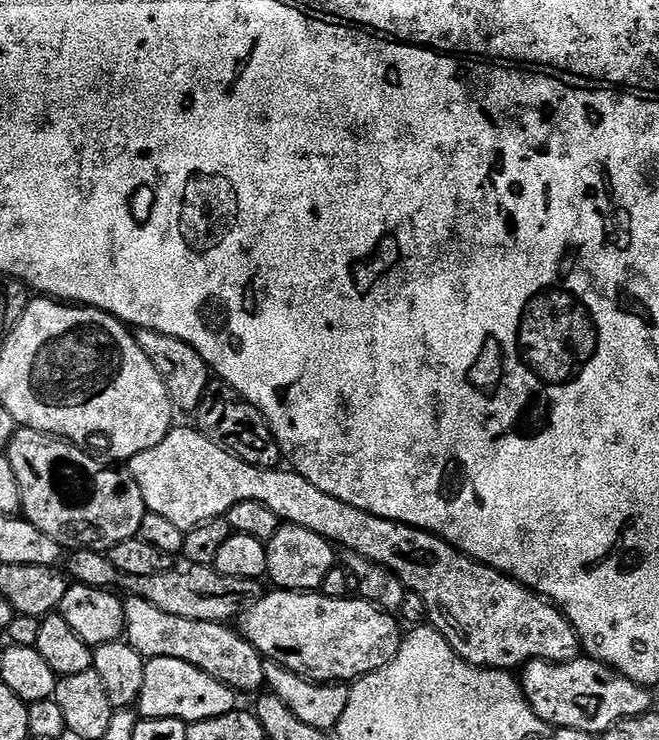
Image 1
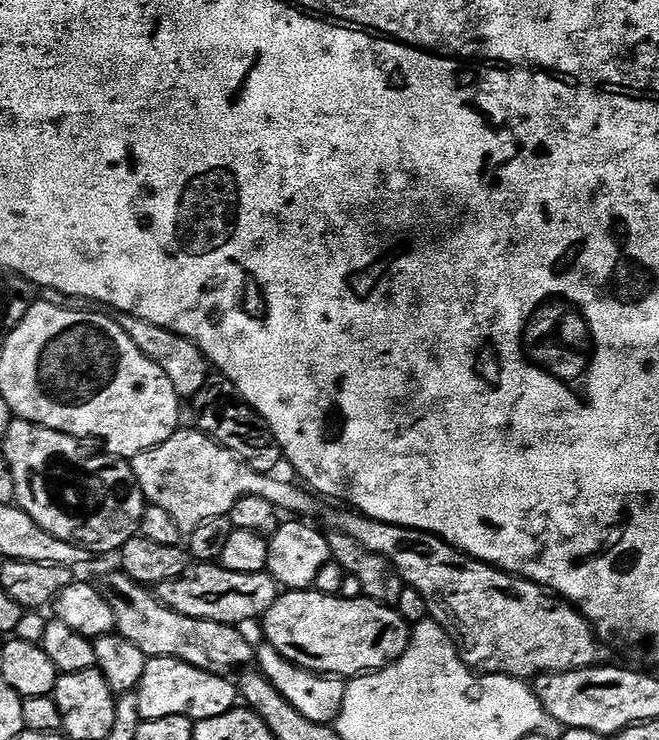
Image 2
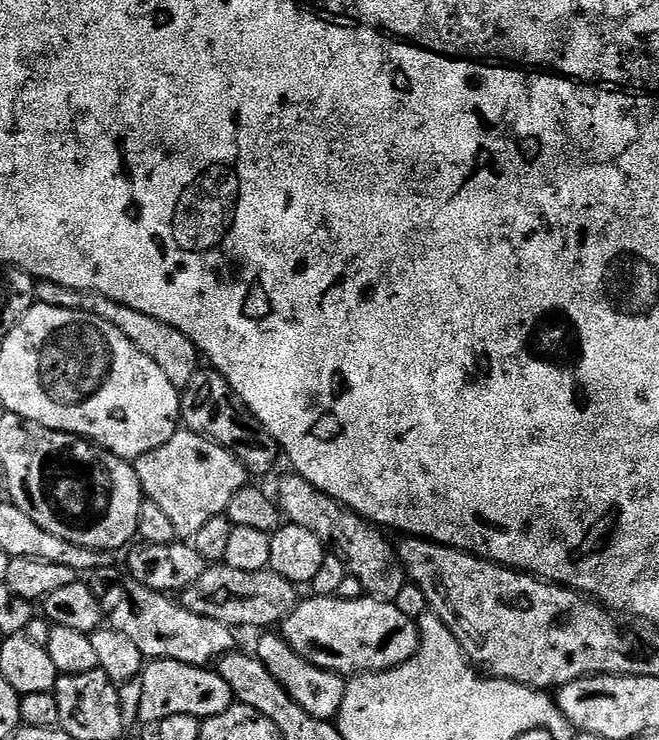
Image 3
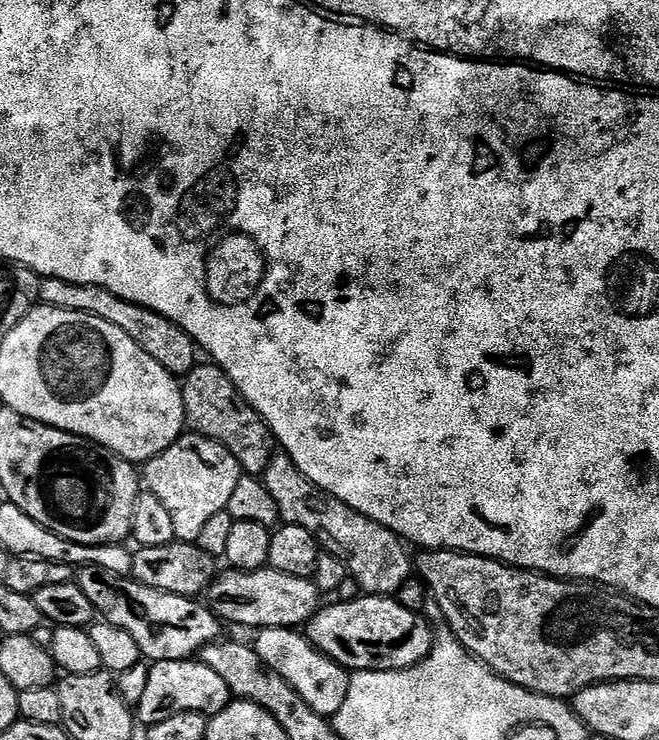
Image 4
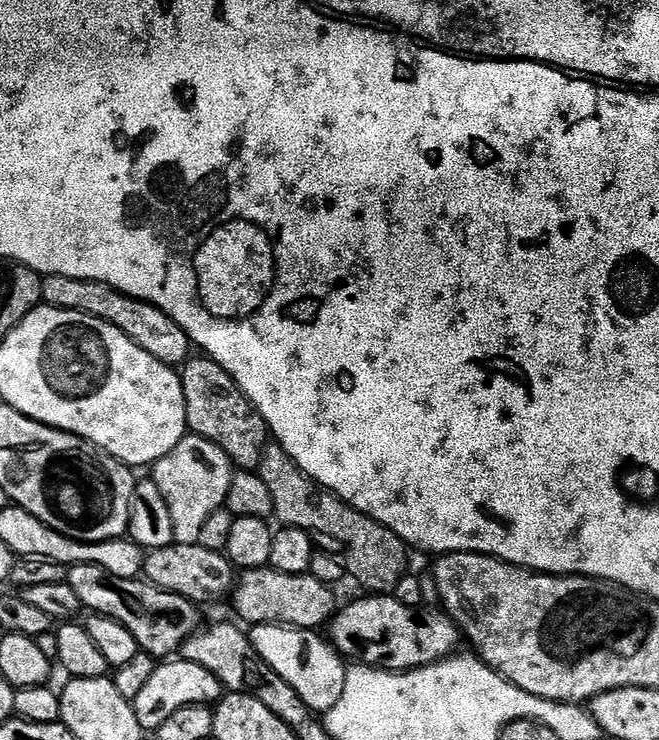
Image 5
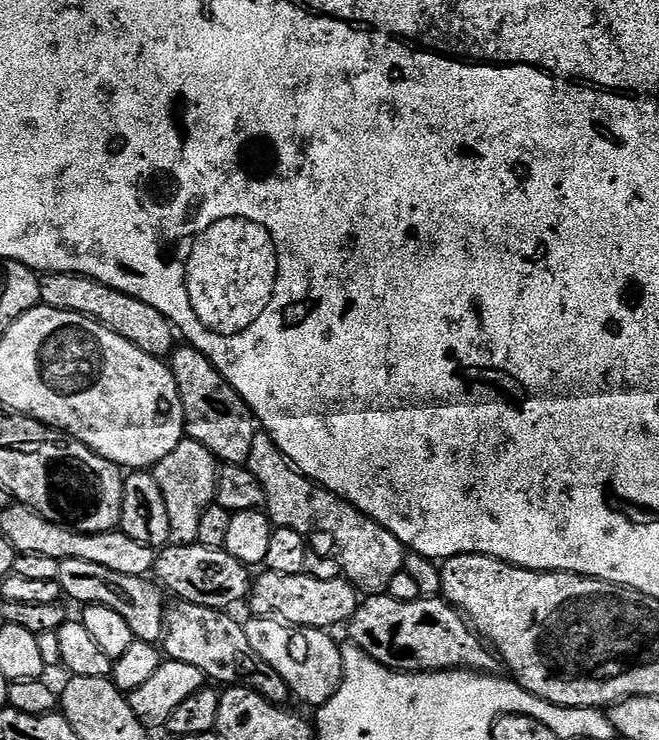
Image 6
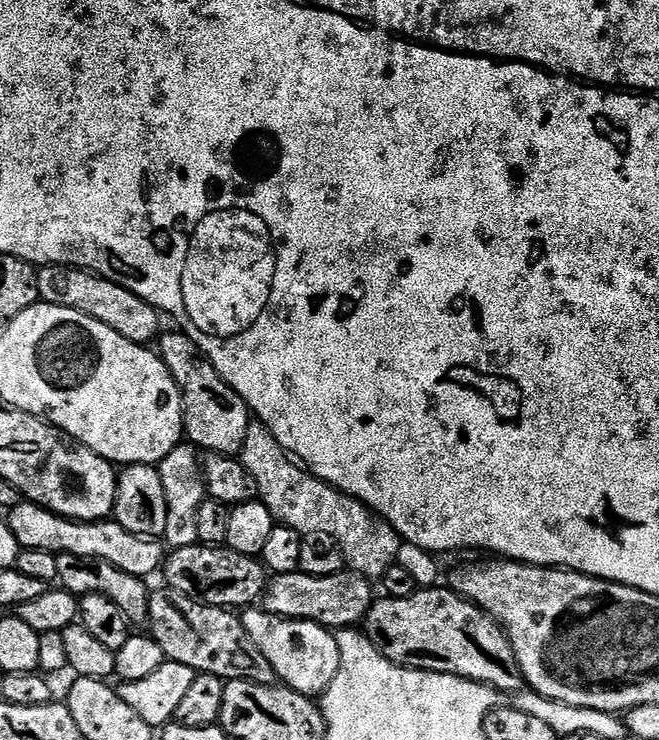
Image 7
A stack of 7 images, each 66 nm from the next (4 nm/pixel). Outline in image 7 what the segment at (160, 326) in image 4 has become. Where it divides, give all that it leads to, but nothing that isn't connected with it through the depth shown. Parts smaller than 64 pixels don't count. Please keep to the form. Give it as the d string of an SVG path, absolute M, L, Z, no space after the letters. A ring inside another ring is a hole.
M45 264L37 271L36 277L38 278L38 294L45 304L78 310L110 326L110 330L118 330L122 338L135 344L151 345L161 335L162 313L150 302L138 298L138 294L110 282L104 276L87 272L85 268L71 268L65 264Z

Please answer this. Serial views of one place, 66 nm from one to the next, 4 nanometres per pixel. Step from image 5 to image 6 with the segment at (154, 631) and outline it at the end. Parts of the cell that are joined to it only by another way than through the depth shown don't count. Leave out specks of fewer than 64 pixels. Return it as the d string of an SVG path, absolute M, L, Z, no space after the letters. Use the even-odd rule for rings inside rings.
M86 558L61 560L58 580L64 596L77 600L77 605L101 604L122 614L136 639L156 644L163 637L166 599L164 600L165 593L159 583L142 576L118 574L118 570L110 570L110 566L98 566L98 562L86 562Z

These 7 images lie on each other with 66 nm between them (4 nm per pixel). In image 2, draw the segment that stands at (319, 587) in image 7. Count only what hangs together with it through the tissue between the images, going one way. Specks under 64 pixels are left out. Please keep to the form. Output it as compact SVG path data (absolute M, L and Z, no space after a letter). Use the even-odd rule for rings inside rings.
M218 562L215 564L193 563L187 574L177 580L155 585L155 594L164 605L178 614L186 614L186 618L202 618L210 622L222 622L244 626L247 620L259 621L274 606L274 602L282 595L282 589L276 579L268 571L258 574L238 574L234 570L226 570Z

